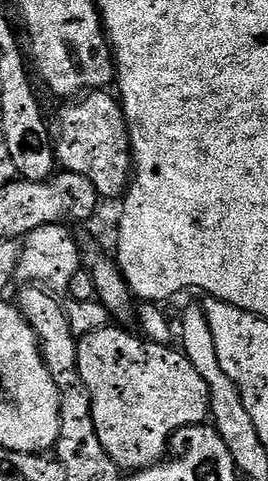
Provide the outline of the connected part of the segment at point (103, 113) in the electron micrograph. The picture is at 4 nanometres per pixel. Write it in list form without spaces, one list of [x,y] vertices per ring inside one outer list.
[[[110,91],[88,92],[74,102],[67,102],[59,112],[55,154],[66,171],[81,174],[93,182],[104,201],[118,201],[126,193],[133,175],[131,131],[123,117],[123,106]]]

